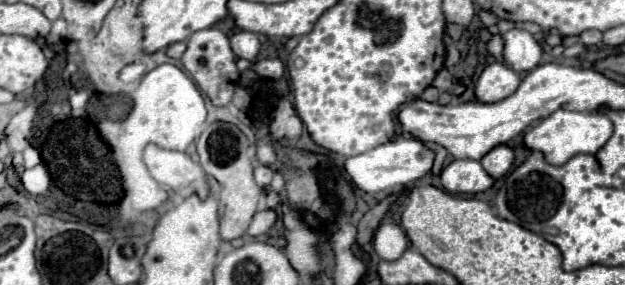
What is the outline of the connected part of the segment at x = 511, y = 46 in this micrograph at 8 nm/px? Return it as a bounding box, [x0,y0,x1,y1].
[504,30,542,72]

